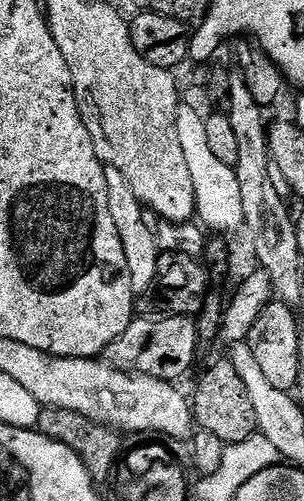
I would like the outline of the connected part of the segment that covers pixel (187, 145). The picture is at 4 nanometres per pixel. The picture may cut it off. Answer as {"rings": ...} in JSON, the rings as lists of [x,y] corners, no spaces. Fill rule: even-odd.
{"rings":[[[186,103],[179,104],[178,114],[176,115],[176,136],[180,138],[180,148],[184,150],[184,159],[188,162],[188,172],[192,174],[192,183],[196,191],[196,210],[197,216],[202,217],[202,221],[210,229],[215,229],[215,234],[226,235],[222,233],[234,233],[239,228],[243,228],[242,204],[240,203],[240,183],[236,183],[233,165],[220,163],[216,155],[212,155],[211,149],[208,148],[208,139],[206,138],[206,117],[198,114],[192,106]]]}

